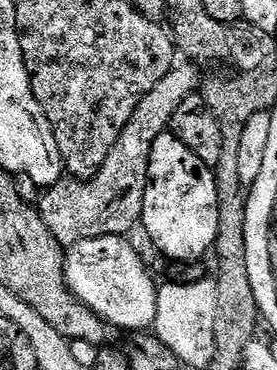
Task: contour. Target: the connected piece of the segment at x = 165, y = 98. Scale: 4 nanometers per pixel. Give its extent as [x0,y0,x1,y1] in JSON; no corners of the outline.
[40,61,200,248]

